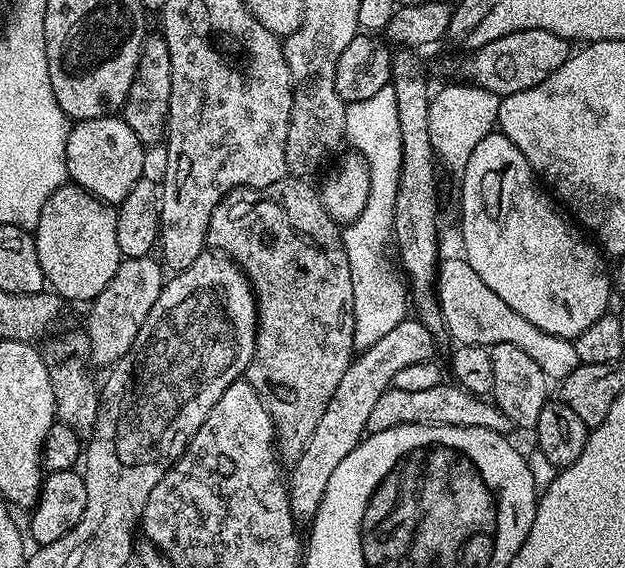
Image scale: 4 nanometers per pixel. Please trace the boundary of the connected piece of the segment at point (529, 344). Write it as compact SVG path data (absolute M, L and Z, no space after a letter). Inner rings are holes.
M444 257L439 263L439 303L443 319L447 325L447 333L456 343L465 346L492 347L497 344L513 344L521 348L537 363L537 368L545 372L548 379L561 380L569 372L573 372L581 363L577 356L577 348L574 341L561 336L553 336L549 332L541 332L537 324L529 324L525 316L513 312L477 272L468 264L466 257L459 258Z

